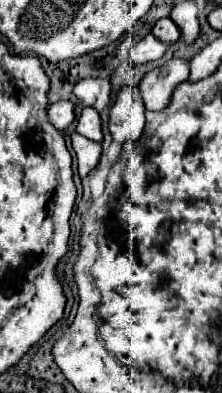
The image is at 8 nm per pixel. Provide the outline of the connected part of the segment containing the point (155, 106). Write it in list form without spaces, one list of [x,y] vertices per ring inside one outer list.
[[[172,58],[162,66],[150,70],[142,82],[140,92],[146,104],[146,110],[162,110],[168,106],[174,88],[184,82],[190,74],[190,62],[182,58]]]

